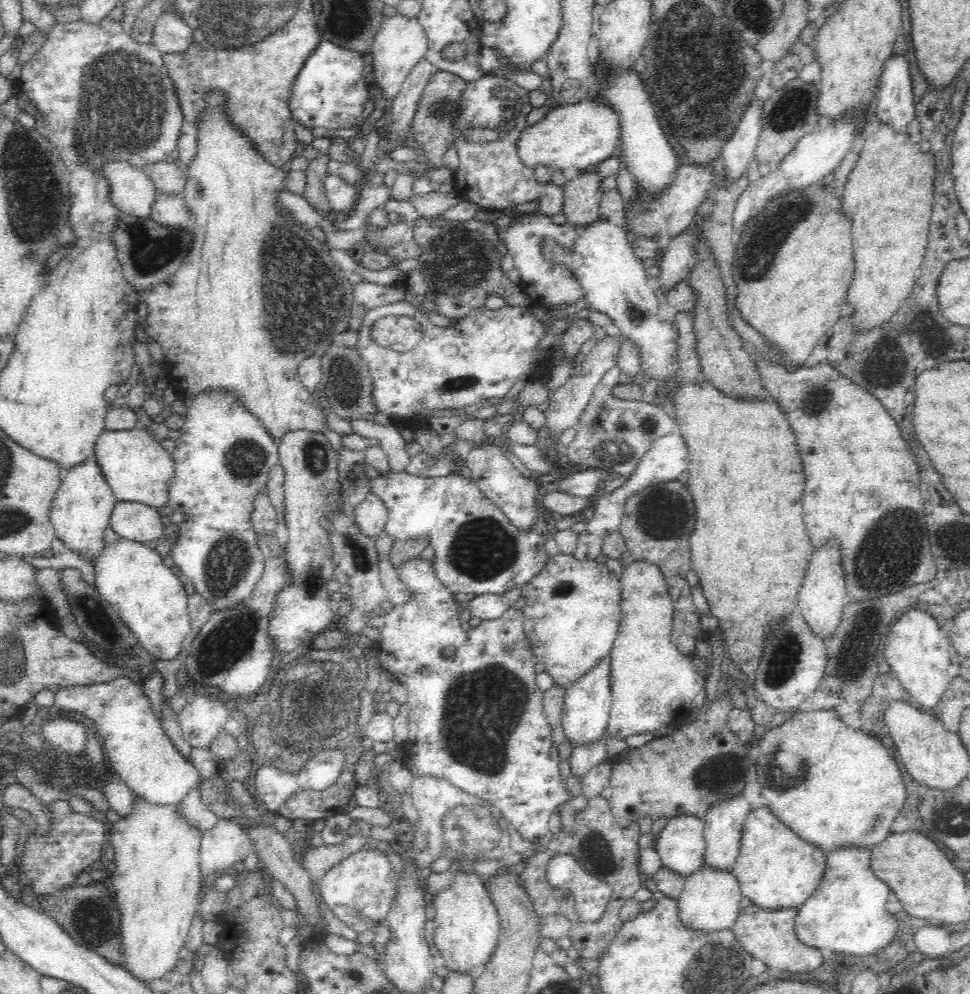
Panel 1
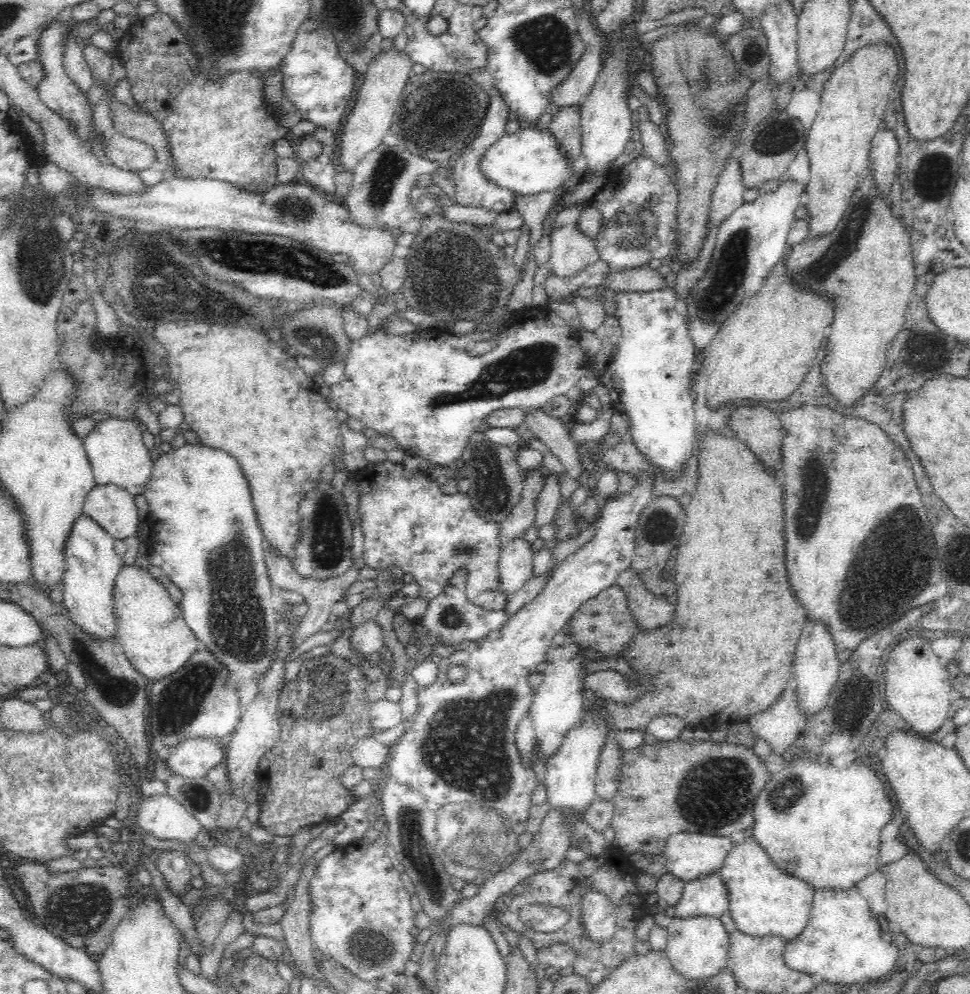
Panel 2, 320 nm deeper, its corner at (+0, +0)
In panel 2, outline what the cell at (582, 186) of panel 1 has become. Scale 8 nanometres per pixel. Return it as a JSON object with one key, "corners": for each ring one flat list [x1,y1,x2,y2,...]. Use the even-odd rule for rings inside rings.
{"corners":[[577,222,550,230,548,235,552,247,548,265,556,275,573,275,599,259,595,238,582,232]]}

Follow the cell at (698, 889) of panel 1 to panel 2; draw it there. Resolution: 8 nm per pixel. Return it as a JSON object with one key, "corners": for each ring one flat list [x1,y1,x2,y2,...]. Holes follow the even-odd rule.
{"corners":[[696,913,683,917,672,917,668,924,668,940,665,948,666,956,672,967,678,969,686,977,705,977,715,975,726,966,730,935,726,932,720,917]]}

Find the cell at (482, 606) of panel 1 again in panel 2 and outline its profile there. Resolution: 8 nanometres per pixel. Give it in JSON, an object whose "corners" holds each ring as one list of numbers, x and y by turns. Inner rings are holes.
{"corners":[[454,578,450,587,442,592,442,595,430,599,427,604,426,615,421,621,422,626,427,631,423,640,418,644,423,647,434,645,437,641,440,643,460,643,464,640,478,641,496,631,498,628,505,626,510,621,511,614,505,608,500,610,490,610,481,608,473,604,466,597,466,582,463,578]]}

